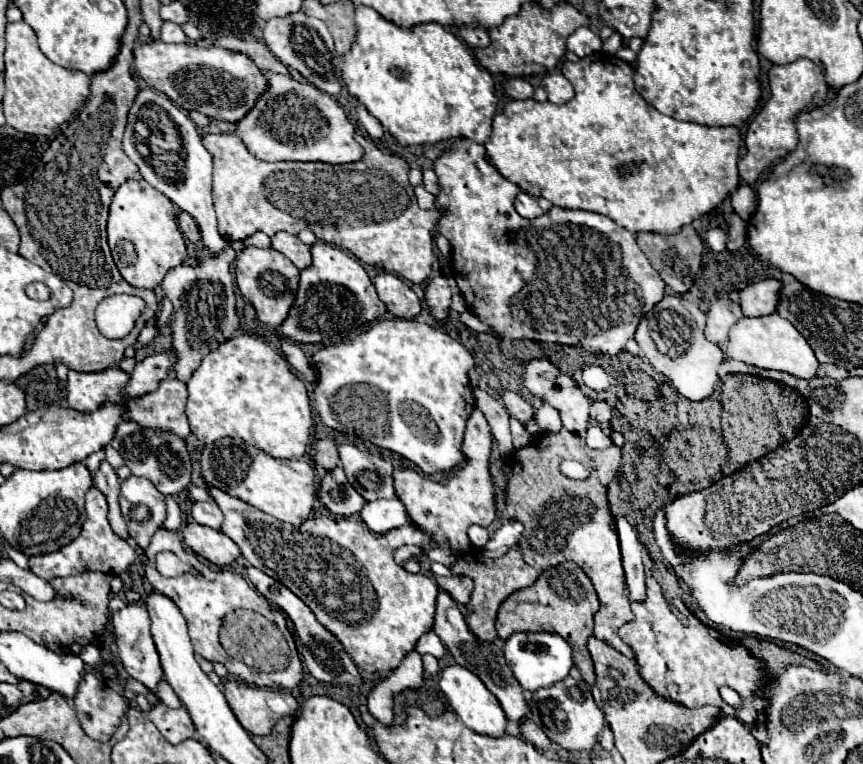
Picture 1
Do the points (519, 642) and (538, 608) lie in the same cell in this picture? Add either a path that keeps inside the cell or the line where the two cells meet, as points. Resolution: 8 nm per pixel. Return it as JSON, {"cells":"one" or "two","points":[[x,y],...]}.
{"cells":"two","points":[[503,642],[505,640],[508,640],[514,633],[555,633],[556,635],[560,635],[560,637],[563,637],[571,645],[574,666]]}

